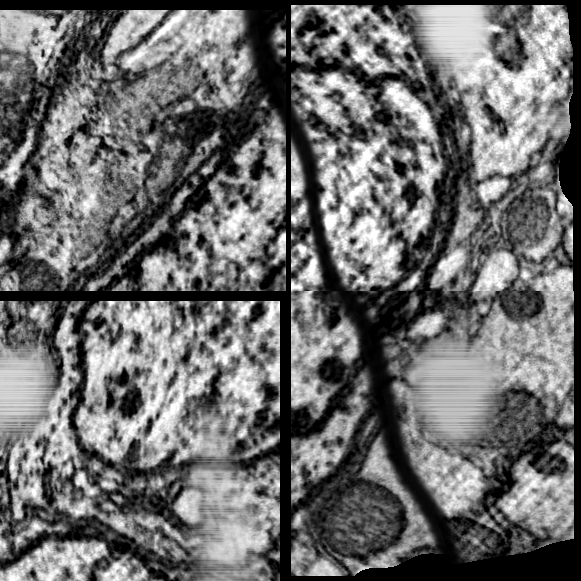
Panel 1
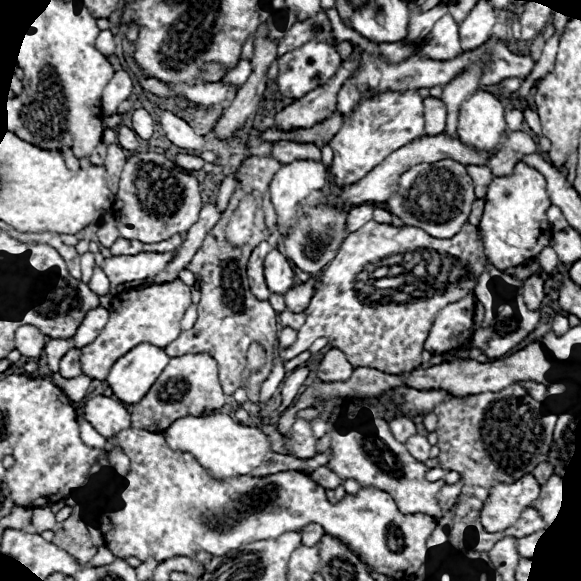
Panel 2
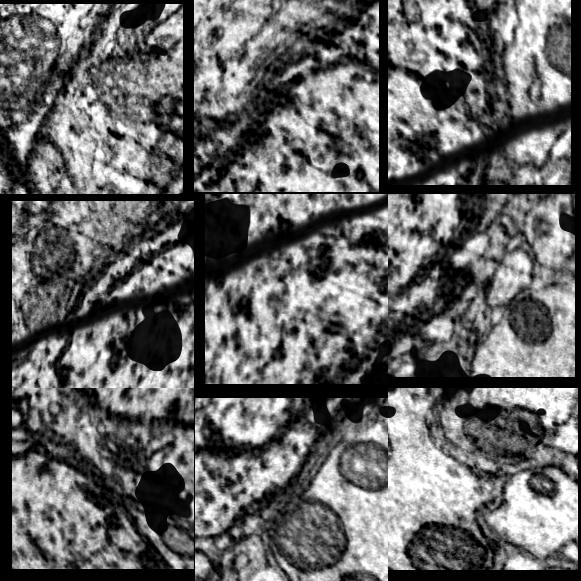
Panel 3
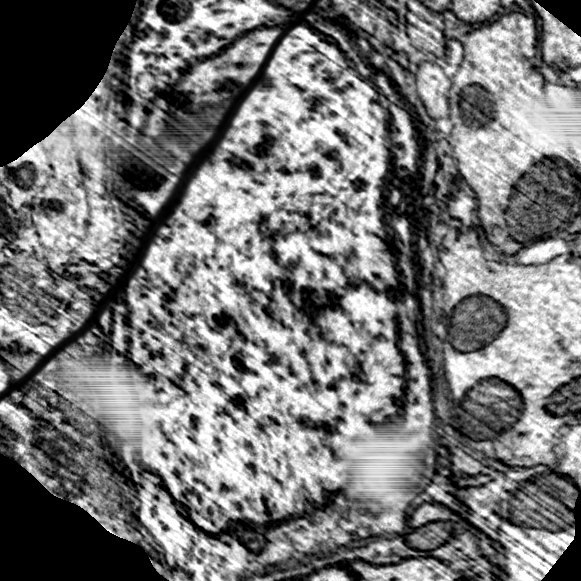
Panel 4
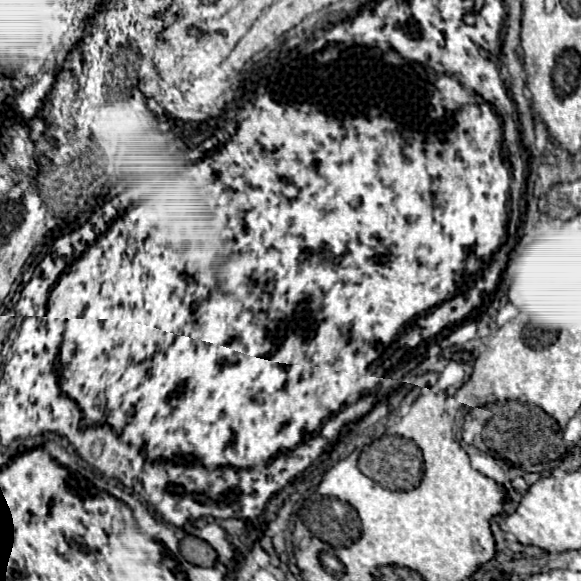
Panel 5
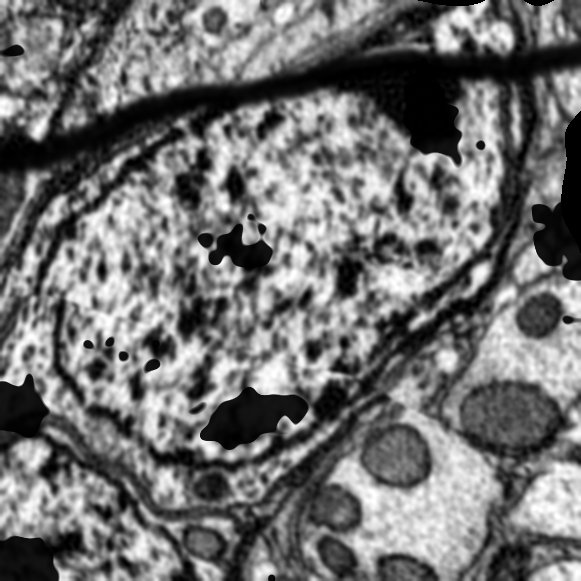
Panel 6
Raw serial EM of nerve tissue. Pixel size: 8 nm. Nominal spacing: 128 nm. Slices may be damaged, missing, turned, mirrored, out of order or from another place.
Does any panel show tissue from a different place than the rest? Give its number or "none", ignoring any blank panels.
2

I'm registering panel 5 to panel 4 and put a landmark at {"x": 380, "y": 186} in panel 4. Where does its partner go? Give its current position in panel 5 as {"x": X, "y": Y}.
{"x": 416, "y": 308}

